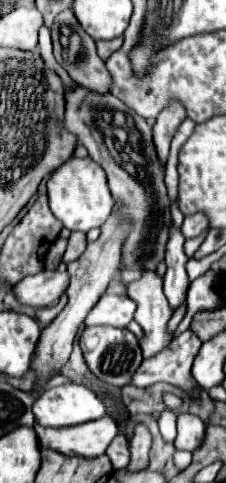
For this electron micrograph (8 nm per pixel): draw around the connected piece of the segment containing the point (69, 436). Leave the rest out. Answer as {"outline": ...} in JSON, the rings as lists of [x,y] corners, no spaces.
{"outline":[[[106,415],[96,421],[88,421],[76,427],[60,427],[60,429],[48,429],[48,427],[34,427],[40,439],[40,445],[56,449],[68,457],[80,455],[80,457],[96,457],[104,455],[112,439],[120,433],[118,423]]]}

